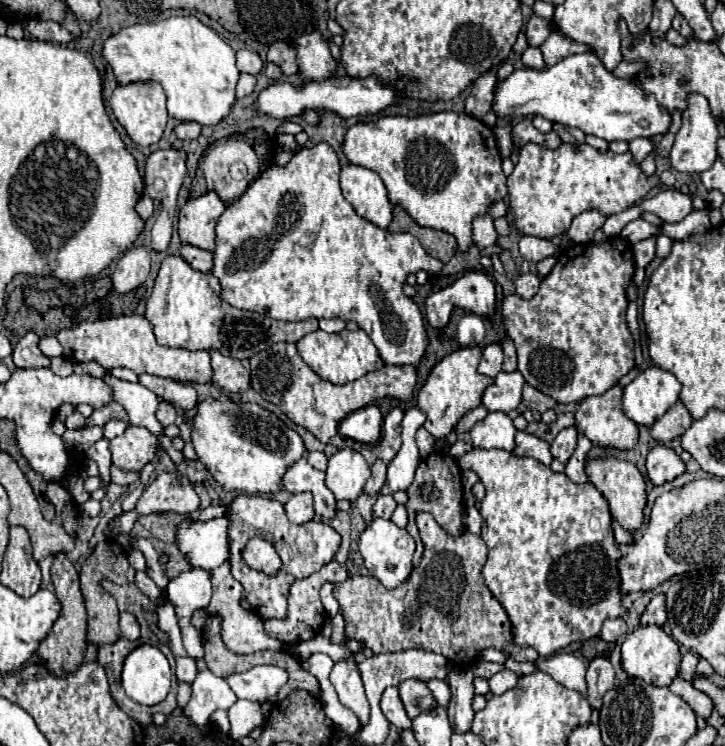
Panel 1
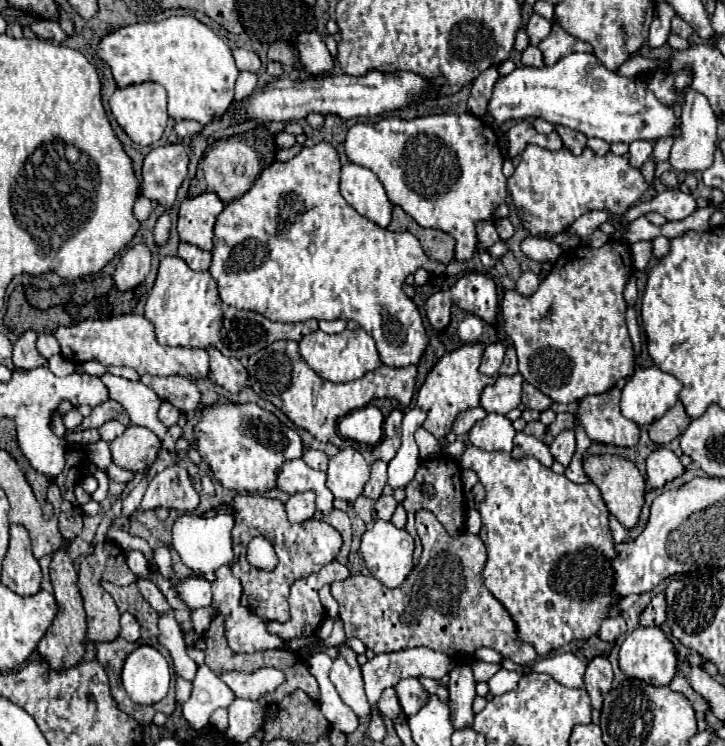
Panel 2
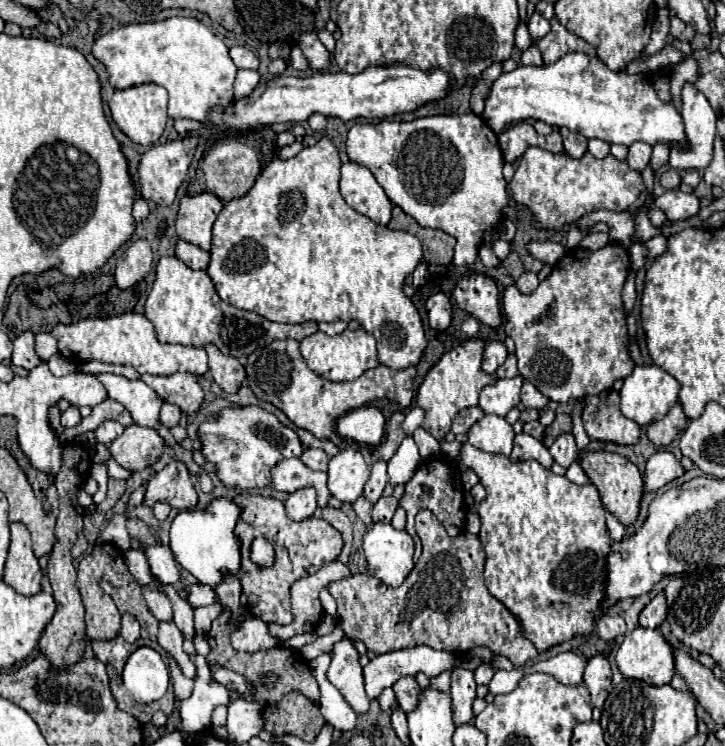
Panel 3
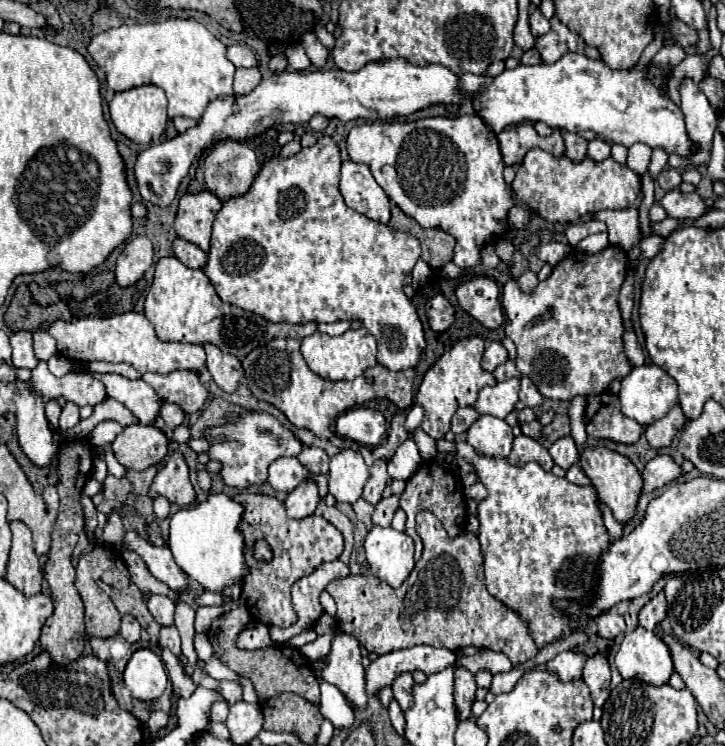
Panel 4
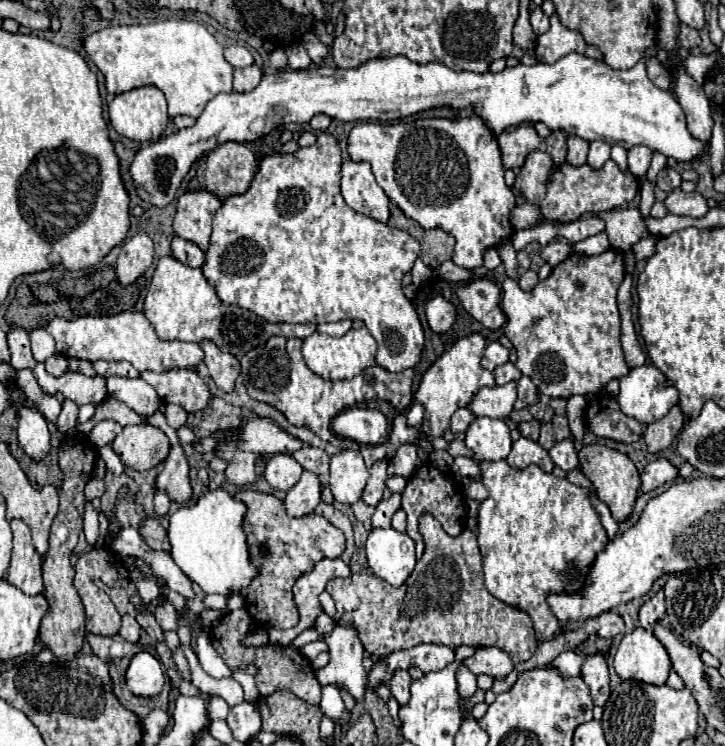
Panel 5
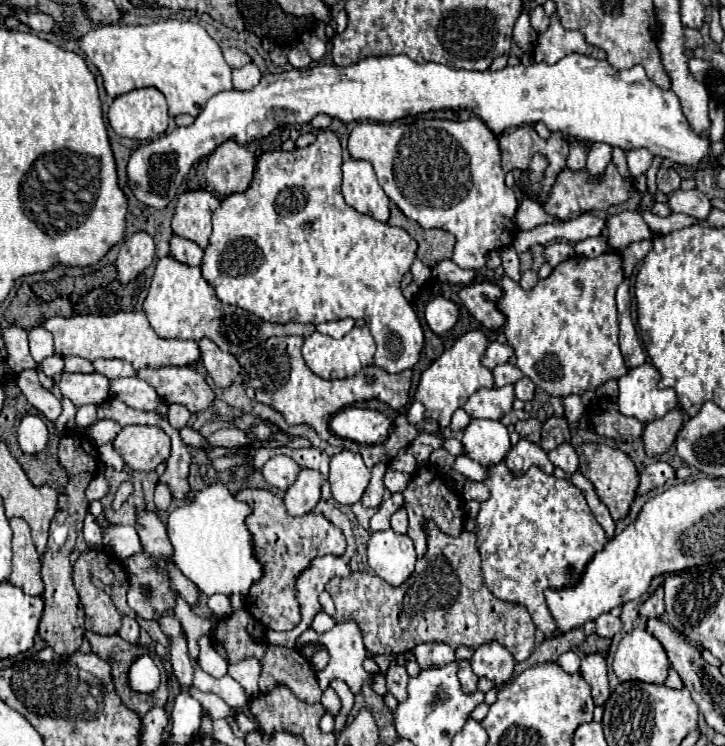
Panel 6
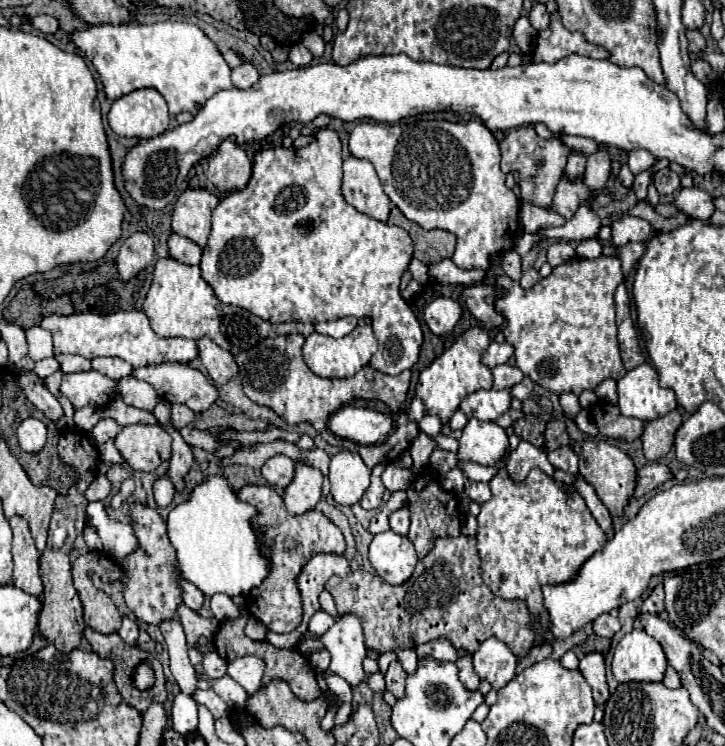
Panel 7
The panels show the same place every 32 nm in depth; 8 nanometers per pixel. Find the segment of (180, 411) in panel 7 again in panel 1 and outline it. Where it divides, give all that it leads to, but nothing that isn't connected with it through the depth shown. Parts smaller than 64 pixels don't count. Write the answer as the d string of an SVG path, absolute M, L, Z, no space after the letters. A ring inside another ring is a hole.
M160 402L160 406L158 406L158 412L156 412L156 418L164 424L164 426L170 426L170 424L174 424L174 420L176 420L176 408L170 404L170 402Z

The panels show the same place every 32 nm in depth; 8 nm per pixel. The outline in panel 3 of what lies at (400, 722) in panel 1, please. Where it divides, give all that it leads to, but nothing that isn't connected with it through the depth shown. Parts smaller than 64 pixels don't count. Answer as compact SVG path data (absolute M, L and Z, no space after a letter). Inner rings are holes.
M384 688L384 692L378 696L378 702L380 702L380 708L390 714L390 712L392 712L392 706L394 706L394 702L396 702L392 688Z

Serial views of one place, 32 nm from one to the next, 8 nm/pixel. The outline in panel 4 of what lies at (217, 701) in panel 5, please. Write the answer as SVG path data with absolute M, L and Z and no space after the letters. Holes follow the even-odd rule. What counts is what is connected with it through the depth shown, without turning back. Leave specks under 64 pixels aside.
M214 702L210 708L210 720L212 722L224 722L228 716L228 704L226 702Z

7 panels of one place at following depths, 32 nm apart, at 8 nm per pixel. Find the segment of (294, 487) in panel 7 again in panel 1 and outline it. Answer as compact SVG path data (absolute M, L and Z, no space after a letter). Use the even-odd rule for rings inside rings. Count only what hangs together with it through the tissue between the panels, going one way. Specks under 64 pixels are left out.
M310 492L294 494L286 504L286 514L292 524L304 524L314 518L314 496Z

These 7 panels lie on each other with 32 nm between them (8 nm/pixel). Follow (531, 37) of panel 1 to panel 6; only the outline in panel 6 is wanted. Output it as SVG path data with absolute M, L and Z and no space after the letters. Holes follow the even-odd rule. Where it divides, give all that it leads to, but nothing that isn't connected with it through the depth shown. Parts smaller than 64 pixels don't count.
M536 6L536 8L530 12L530 24L532 24L532 28L534 28L536 32L544 32L544 30L548 28L550 20L548 20L548 14L544 12L542 6Z

